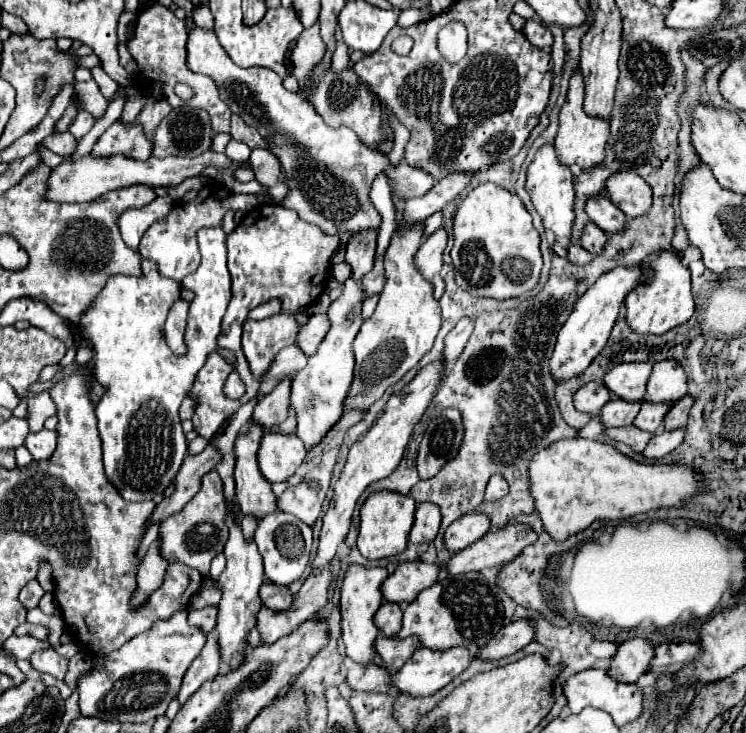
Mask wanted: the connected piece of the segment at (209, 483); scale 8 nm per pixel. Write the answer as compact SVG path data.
M215 470L203 476L201 490L193 496L189 504L185 504L185 510L181 514L173 514L165 518L161 524L161 554L169 562L183 562L191 568L197 568L205 578L209 578L209 564L211 560L223 552L223 546L227 542L229 530L225 530L225 498L223 498L223 482Z

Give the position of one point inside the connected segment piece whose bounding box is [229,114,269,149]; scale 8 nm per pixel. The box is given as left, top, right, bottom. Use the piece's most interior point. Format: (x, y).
(240, 131)

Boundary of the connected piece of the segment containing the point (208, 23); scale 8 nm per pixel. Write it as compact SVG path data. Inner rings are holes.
M207 6L193 8L193 18L195 18L195 24L197 24L199 28L213 30L213 16L211 16L211 12L209 12Z

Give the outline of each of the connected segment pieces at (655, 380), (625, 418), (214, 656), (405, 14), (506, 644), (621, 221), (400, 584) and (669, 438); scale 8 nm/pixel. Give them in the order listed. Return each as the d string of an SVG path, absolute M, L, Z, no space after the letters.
M663 360L653 364L653 374L647 382L647 396L649 402L663 402L663 400L679 400L687 394L687 374L679 362Z
M615 398L601 408L599 416L607 428L629 426L633 424L633 418L639 414L639 410L641 410L639 402L621 402L621 398Z
M207 634L207 644L203 646L201 654L193 660L193 664L185 672L183 686L181 686L181 692L177 696L179 704L183 706L203 686L203 682L213 680L219 672L219 666L221 666L221 656L219 656L217 640L213 634Z
M413 8L406 9L400 12L397 26L401 26L401 28L409 28L409 26L413 26L413 24L417 24L417 22L421 22L424 19L421 11Z
M521 618L521 620L515 620L509 626L505 626L493 638L493 642L489 642L487 646L483 646L479 650L479 656L481 658L489 658L489 660L511 656L511 654L523 650L527 644L531 644L531 640L535 640L533 620Z
M591 196L585 204L585 212L607 234L625 230L625 222L627 222L625 214L605 196Z
M421 560L415 562L403 562L397 566L397 570L383 582L383 598L387 602L397 602L401 606L413 602L417 594L421 594L425 588L433 586L439 580L439 566L437 564L425 564Z
M685 428L675 430L675 432L667 432L667 430L665 430L663 434L653 436L653 440L647 444L647 448L645 448L643 454L645 454L647 458L661 458L661 456L673 452L673 450L681 444L683 438L685 438Z

